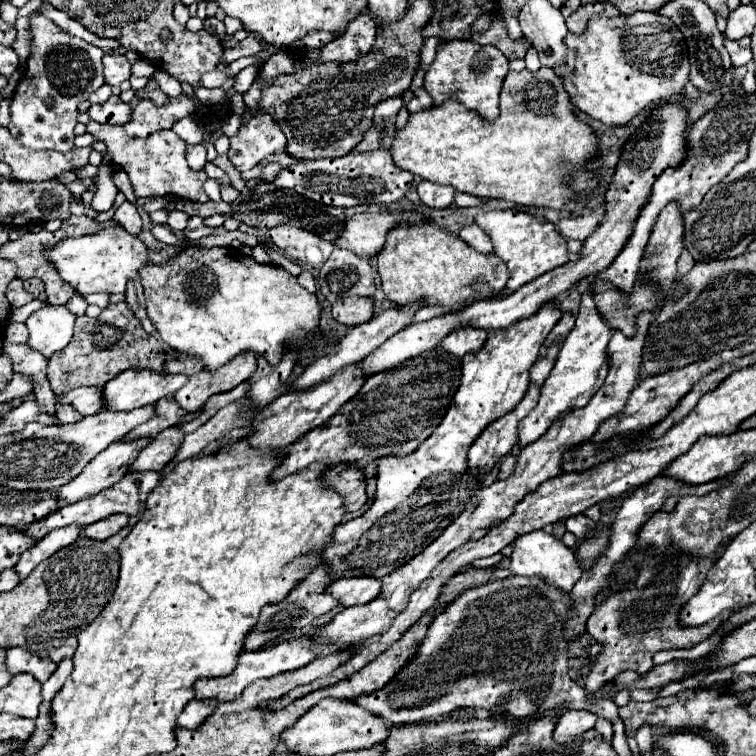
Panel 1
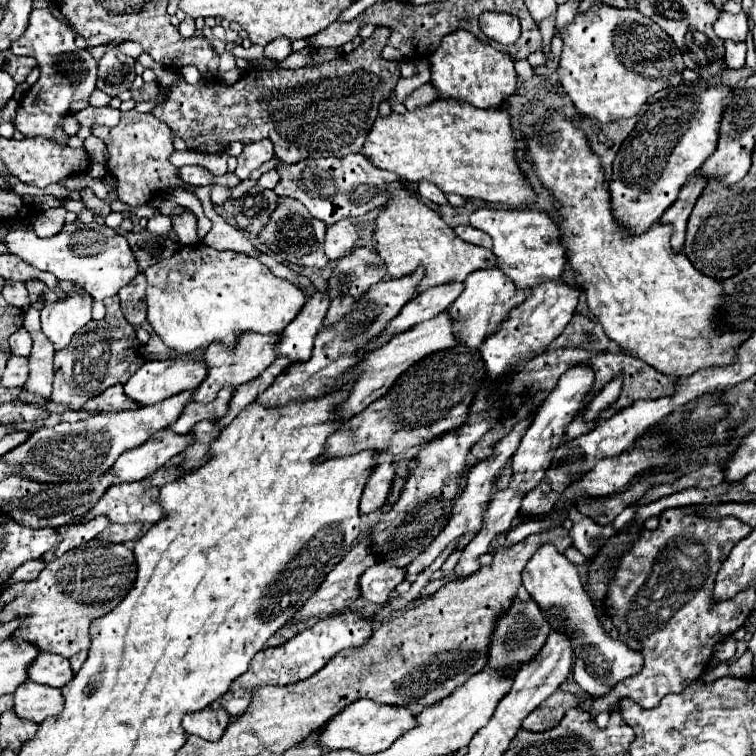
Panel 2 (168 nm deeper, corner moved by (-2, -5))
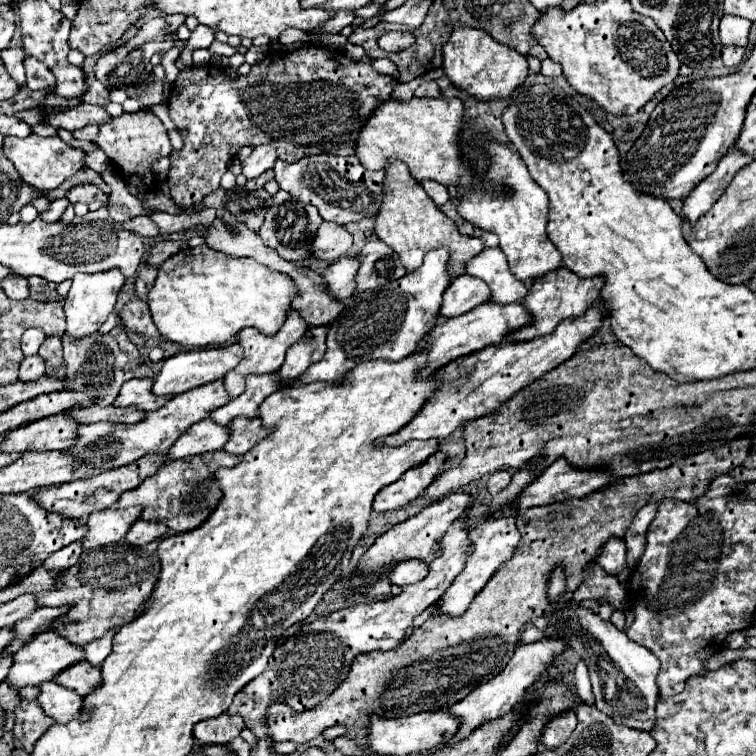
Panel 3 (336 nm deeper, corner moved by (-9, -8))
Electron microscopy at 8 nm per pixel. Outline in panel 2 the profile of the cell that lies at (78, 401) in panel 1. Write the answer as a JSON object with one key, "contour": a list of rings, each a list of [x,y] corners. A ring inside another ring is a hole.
{"contour":[[[113,385],[105,393],[93,397],[89,403],[85,403],[85,411],[123,411],[123,409],[139,409],[137,401],[129,401],[125,397],[123,385]]]}

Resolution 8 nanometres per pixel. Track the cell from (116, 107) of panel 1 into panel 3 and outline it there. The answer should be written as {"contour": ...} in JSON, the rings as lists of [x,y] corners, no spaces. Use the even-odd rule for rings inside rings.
{"contour":[[[80,104],[76,108],[64,110],[64,112],[54,112],[54,114],[44,116],[44,122],[50,122],[56,128],[66,128],[70,132],[80,130],[80,128],[84,128],[88,124],[102,126],[102,124],[106,124],[110,120],[112,120],[112,116],[104,108],[90,106],[90,104]]]}

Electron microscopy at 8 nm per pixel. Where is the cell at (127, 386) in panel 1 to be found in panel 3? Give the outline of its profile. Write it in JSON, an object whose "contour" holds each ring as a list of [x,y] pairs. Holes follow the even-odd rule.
{"contour":[[[230,344],[230,346],[216,346],[208,350],[188,350],[188,352],[178,352],[176,356],[164,360],[162,370],[154,378],[152,384],[152,394],[154,396],[176,396],[182,392],[188,392],[192,388],[216,382],[224,378],[236,364],[240,362],[240,346]]]}

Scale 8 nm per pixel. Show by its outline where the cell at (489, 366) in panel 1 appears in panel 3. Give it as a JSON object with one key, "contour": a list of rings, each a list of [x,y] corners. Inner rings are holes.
{"contour":[[[558,268],[556,272],[550,272],[544,280],[536,280],[530,286],[530,292],[522,302],[524,308],[532,316],[530,324],[526,324],[526,326],[522,326],[518,330],[512,330],[506,338],[512,340],[512,342],[526,342],[526,340],[532,340],[532,338],[554,332],[554,328],[562,320],[582,316],[592,306],[592,302],[598,298],[600,288],[602,288],[600,280],[580,280],[578,276],[572,276],[572,272],[568,272],[568,268]]]}

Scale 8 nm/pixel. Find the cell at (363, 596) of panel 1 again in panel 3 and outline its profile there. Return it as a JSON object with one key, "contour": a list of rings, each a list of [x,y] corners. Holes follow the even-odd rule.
{"contour":[[[412,560],[398,564],[390,574],[388,580],[394,586],[408,586],[408,584],[416,584],[420,582],[424,576],[428,574],[428,564],[416,564]]]}

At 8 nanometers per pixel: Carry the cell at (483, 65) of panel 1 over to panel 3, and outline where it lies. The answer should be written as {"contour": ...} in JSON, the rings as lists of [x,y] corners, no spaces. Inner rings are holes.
{"contour":[[[456,28],[450,40],[442,48],[444,76],[462,92],[468,92],[476,100],[504,100],[520,88],[528,76],[526,56],[520,56],[514,48],[498,44],[484,30]]]}

